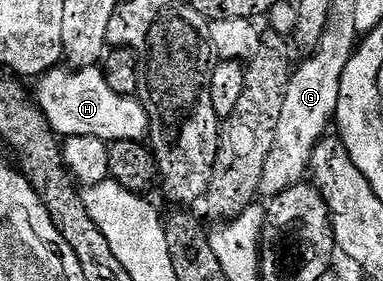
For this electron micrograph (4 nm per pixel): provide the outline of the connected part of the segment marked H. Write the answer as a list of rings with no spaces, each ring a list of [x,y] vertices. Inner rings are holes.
[[[59,66],[42,73],[38,84],[38,96],[36,92],[36,103],[45,114],[50,129],[59,138],[68,136],[95,136],[107,142],[118,140],[145,141],[150,131],[150,119],[146,113],[147,105],[141,99],[134,96],[121,96],[108,86],[106,73],[101,67],[79,68],[71,70],[69,67]]]

